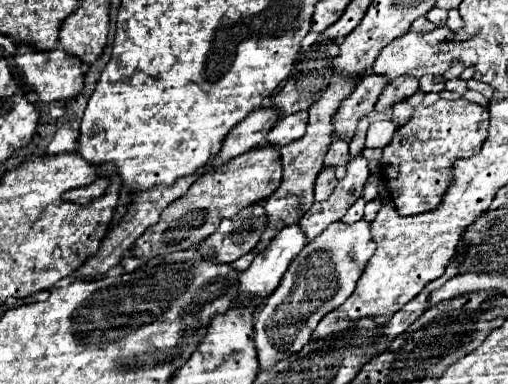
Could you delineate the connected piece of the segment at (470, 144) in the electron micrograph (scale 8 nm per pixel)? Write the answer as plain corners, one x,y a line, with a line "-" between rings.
459,98
457,102
439,100
435,106
419,104
413,110
413,116
409,118
409,122
395,130
393,140
383,148
383,158
379,162
383,184
389,190
389,196
395,202
397,212
401,216
411,216
411,214
421,214
421,212
433,210
433,206
439,204
441,194
445,192
445,188
449,184
449,178
451,178
449,170
451,170
453,160
461,158
461,156
473,156
487,138
487,126
489,126
487,108
467,102
463,98

